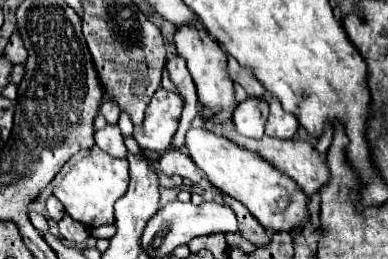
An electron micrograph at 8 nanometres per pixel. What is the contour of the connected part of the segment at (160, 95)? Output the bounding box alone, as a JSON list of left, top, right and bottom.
[133,89,183,153]

